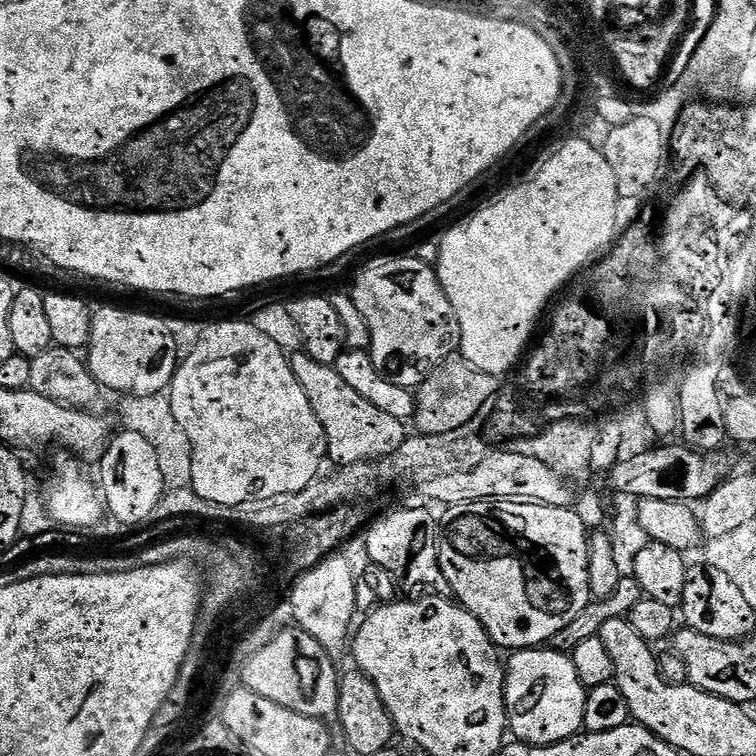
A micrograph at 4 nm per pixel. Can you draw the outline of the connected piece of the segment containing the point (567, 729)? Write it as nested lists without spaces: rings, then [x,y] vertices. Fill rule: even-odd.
[[[550,646],[538,648],[521,648],[507,657],[504,673],[504,705],[508,708],[508,727],[511,735],[519,743],[557,744],[577,735],[584,727],[584,711],[588,697],[584,683],[578,678],[578,670],[574,666],[571,655],[556,652]]]

